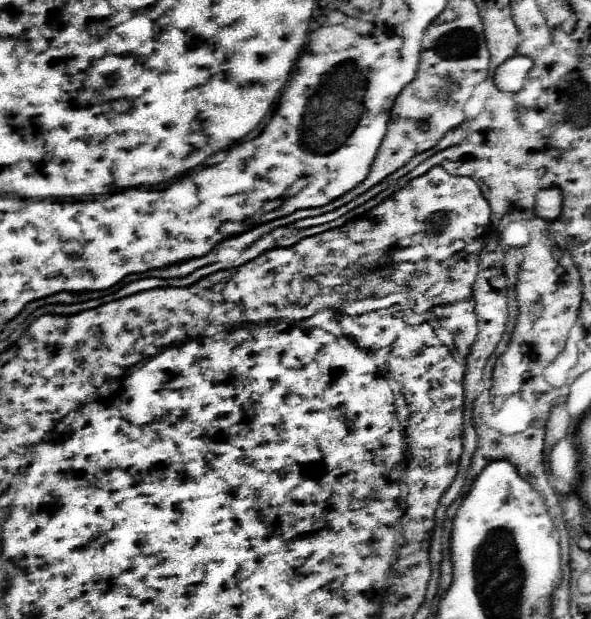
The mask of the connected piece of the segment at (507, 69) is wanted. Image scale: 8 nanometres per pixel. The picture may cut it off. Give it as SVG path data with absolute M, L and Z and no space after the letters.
M511 57L511 59L507 59L503 65L499 65L495 69L493 81L495 81L497 89L509 91L509 93L521 91L531 65L533 65L533 61L529 57Z

